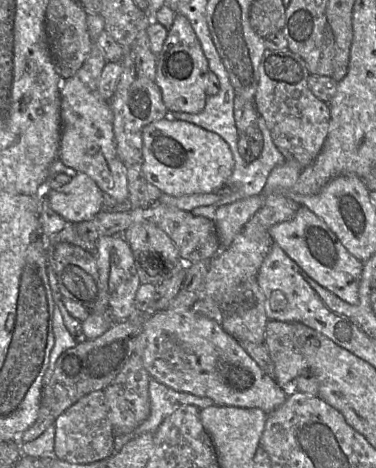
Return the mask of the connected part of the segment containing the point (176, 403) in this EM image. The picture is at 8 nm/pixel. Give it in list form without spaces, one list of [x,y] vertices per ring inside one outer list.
[[[153,378],[149,382],[149,397],[149,417],[132,431],[135,437],[143,433],[156,433],[163,420],[182,405],[193,405],[201,410],[215,405],[210,398],[176,391]]]

